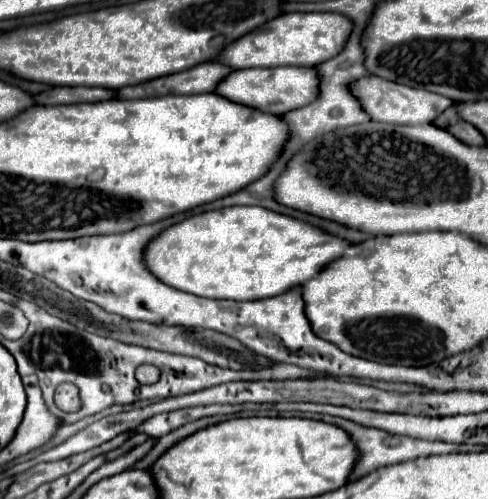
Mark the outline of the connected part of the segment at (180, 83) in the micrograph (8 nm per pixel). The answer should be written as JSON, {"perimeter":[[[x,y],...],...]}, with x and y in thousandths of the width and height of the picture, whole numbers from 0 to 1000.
{"perimeter":[[[451,126],[398,130],[369,146],[324,154],[287,170],[262,170],[238,178],[242,198],[295,198],[328,190],[393,190],[393,186],[430,186],[475,138]]]}

